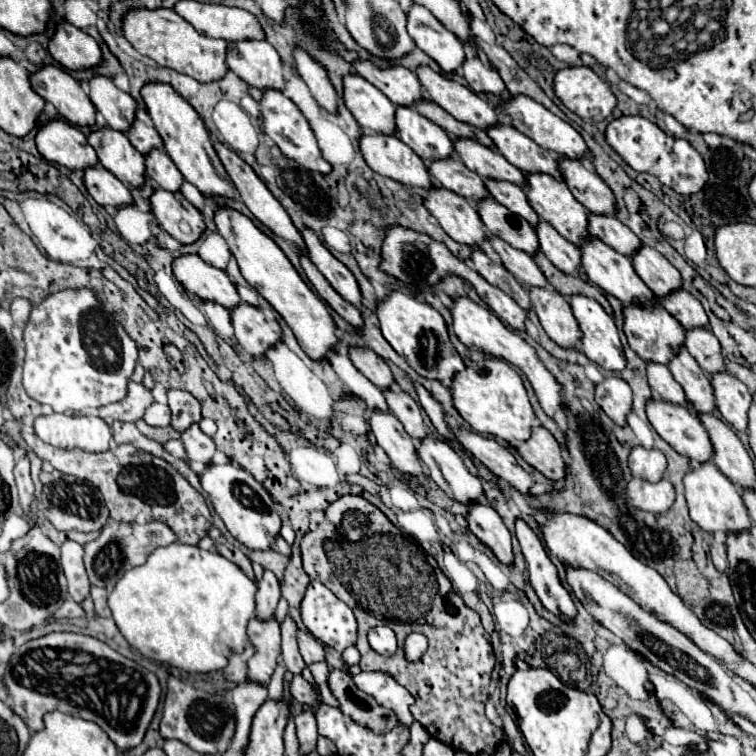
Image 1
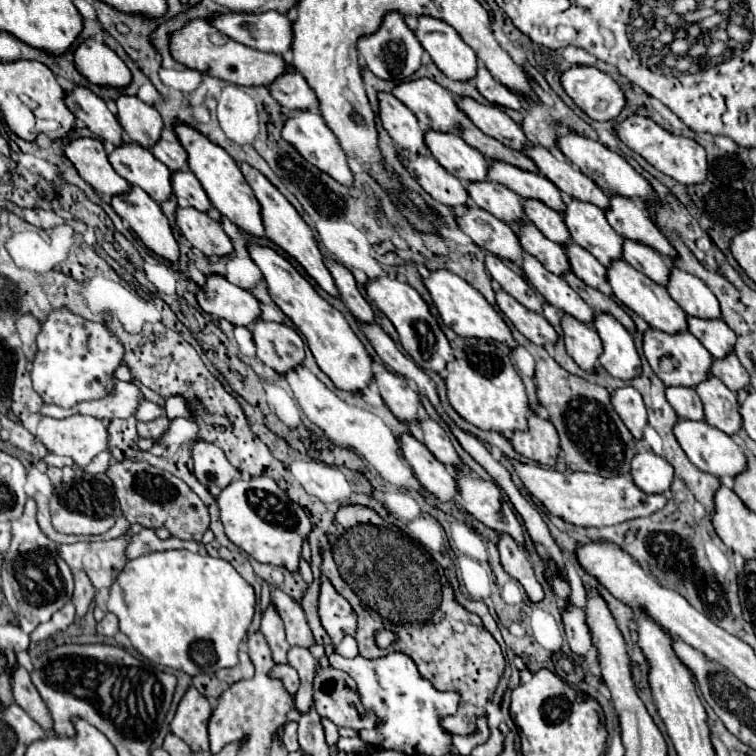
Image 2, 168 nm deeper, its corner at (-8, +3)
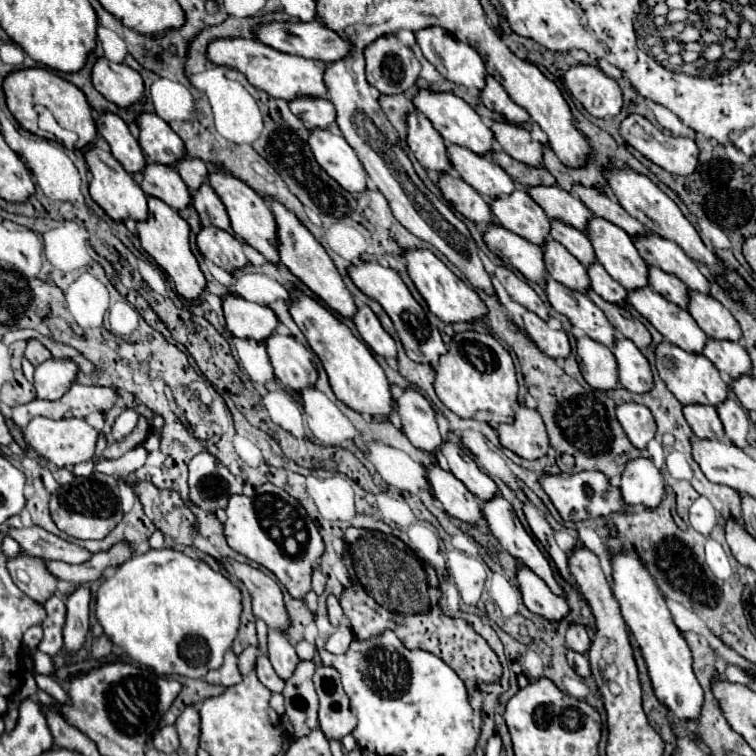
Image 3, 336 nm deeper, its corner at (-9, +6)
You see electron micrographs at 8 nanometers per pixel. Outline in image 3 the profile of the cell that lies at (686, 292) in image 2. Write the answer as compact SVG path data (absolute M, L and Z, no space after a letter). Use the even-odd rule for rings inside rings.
M690 291L688 311L710 339L718 339L718 341L740 341L742 339L742 329L738 321L714 297Z

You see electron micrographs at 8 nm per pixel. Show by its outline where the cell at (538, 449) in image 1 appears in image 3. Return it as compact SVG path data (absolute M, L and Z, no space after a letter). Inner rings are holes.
M516 405L514 421L510 425L498 425L500 445L514 451L516 455L534 461L548 453L548 433L544 421L536 409L528 409L524 405Z

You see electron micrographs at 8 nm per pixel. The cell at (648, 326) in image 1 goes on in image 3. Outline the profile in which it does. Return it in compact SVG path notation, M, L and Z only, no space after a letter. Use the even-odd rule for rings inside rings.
M668 341L660 343L656 347L656 369L660 379L668 385L668 389L674 393L674 397L682 405L720 405L728 397L728 385L722 379L720 371L704 357L704 355L694 355L688 353Z

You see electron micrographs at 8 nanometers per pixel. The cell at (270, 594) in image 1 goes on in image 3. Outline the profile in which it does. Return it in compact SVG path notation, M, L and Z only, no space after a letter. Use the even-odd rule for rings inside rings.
M282 633L268 635L268 657L278 677L282 677L282 681L288 681L294 675L294 665L298 663L298 655Z

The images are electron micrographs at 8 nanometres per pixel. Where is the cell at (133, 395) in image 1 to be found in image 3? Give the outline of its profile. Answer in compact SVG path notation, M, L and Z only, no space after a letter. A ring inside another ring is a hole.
M72 385L58 401L40 401L40 399L34 399L30 403L24 403L24 405L18 405L12 409L12 415L10 419L14 421L14 425L18 425L20 429L24 429L32 417L36 415L42 415L42 417L48 417L48 419L68 419L70 415L72 417L84 417L92 411L108 411L112 405L116 405L118 401L118 391L116 389L110 389L110 387L86 387L86 385Z

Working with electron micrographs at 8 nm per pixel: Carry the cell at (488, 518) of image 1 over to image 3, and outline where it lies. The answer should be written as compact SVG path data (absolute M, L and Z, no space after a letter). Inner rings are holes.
M518 565L518 587L524 605L534 615L540 615L550 623L558 623L570 613L566 599L554 595L548 585L536 573L530 573L530 569L526 569L524 565Z

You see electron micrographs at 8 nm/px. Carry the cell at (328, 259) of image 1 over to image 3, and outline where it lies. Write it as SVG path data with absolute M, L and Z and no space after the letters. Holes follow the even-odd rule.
M362 307L358 309L356 317L354 317L354 325L360 333L360 337L364 339L364 343L380 357L388 359L396 359L396 343L394 339L382 329L378 317L372 313L370 307Z

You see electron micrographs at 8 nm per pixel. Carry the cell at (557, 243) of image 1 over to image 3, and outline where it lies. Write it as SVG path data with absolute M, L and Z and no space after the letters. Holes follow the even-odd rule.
M594 263L588 267L588 275L590 275L590 281L592 281L592 289L608 303L612 305L622 305L628 297L626 289L622 289L622 285L618 285L618 281L614 281L606 269L602 269L602 265Z

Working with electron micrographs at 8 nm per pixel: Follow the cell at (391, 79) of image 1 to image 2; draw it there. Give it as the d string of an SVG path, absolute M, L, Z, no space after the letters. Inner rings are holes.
M417 78L397 84L391 94L399 98L419 120L423 130L457 130L465 114L455 106L453 94L429 78Z

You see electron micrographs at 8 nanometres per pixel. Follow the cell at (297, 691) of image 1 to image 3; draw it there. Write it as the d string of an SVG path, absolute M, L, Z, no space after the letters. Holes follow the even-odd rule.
M258 655L258 663L256 663L256 671L258 671L258 679L262 685L266 685L270 691L274 693L282 693L284 689L284 681L276 675L276 671L272 669L270 661L266 655Z

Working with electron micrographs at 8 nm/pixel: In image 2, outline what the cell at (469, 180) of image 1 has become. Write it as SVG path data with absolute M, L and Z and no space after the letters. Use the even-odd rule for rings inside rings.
M481 180L481 182L469 182L467 194L479 208L491 212L499 220L517 224L523 216L523 204L521 196L505 188L503 184Z

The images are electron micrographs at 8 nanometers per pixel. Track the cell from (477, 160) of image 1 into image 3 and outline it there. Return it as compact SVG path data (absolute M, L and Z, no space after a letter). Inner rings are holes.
M530 187L528 195L546 211L550 219L562 221L586 233L586 225L592 213L578 197L572 197L560 187Z

